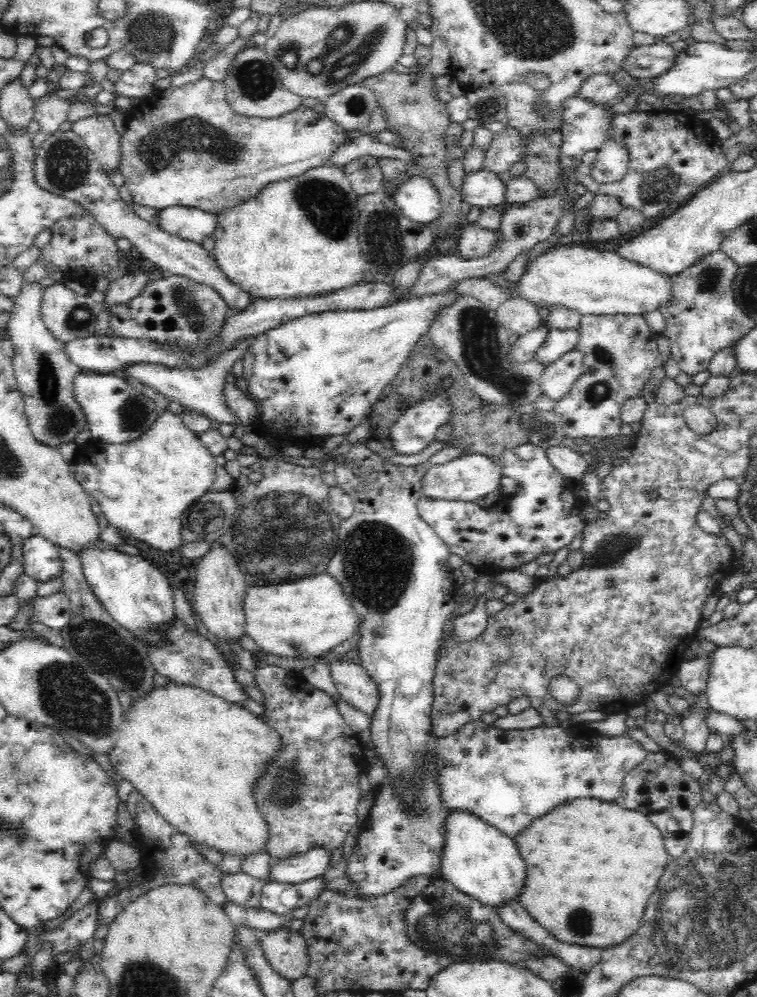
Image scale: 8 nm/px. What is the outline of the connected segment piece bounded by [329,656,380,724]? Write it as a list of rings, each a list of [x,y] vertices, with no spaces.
[[[346,656],[329,664],[331,678],[341,698],[350,706],[364,712],[373,721],[379,705],[378,685],[360,664],[356,665]]]

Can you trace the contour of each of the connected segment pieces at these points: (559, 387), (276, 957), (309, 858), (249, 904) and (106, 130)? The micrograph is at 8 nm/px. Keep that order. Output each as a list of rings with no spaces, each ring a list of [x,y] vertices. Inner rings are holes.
[[[576,348],[550,363],[541,376],[540,386],[543,394],[556,402],[563,399],[580,378],[582,365],[582,352]]]
[[[287,928],[261,933],[261,945],[266,960],[272,968],[289,981],[304,976],[309,958],[306,941],[302,933],[291,932]]]
[[[316,846],[308,852],[280,859],[271,866],[271,880],[282,884],[300,883],[323,876],[330,864],[331,854],[332,850],[329,848]]]
[[[241,870],[224,874],[221,885],[228,901],[242,909],[262,909],[261,892],[264,881],[256,880]]]
[[[95,115],[71,124],[71,130],[95,153],[108,173],[119,172],[122,135],[109,116]]]

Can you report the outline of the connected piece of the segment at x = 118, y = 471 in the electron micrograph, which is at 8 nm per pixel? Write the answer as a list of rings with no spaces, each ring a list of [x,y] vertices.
[[[167,409],[159,414],[152,428],[132,442],[106,444],[94,441],[87,447],[78,447],[74,463],[75,479],[95,498],[108,522],[118,530],[124,530],[124,536],[142,540],[162,552],[178,551],[182,546],[182,512],[210,490],[217,466],[215,456],[186,428],[181,415]]]

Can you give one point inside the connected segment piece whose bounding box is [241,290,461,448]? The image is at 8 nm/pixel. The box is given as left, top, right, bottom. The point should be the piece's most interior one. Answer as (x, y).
(319, 375)

